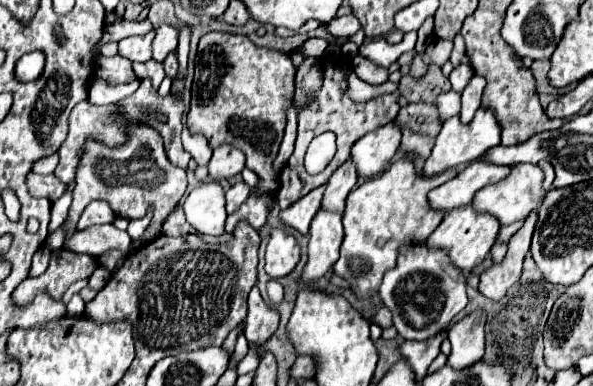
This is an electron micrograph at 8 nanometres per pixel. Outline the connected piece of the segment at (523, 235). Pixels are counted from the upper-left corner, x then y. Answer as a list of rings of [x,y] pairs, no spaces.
[[[533,212],[525,220],[525,226],[509,240],[509,250],[503,262],[493,264],[479,276],[479,292],[489,300],[501,300],[507,294],[507,290],[521,278],[521,266],[525,254],[529,252],[535,222],[537,222],[537,214]]]

